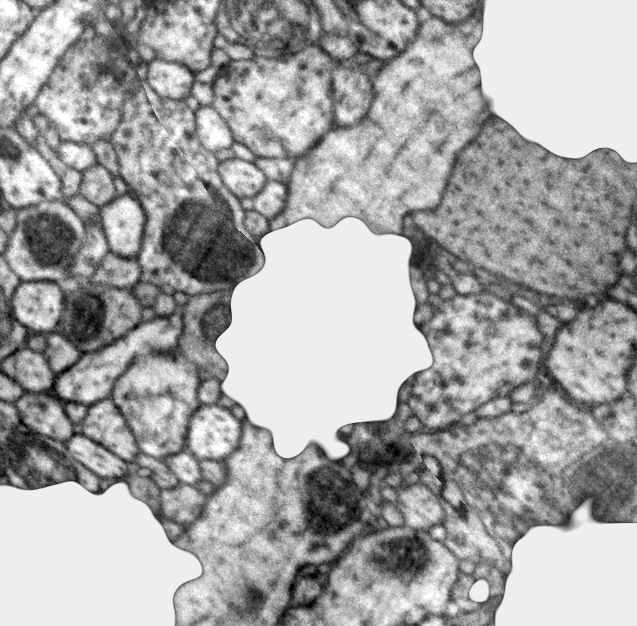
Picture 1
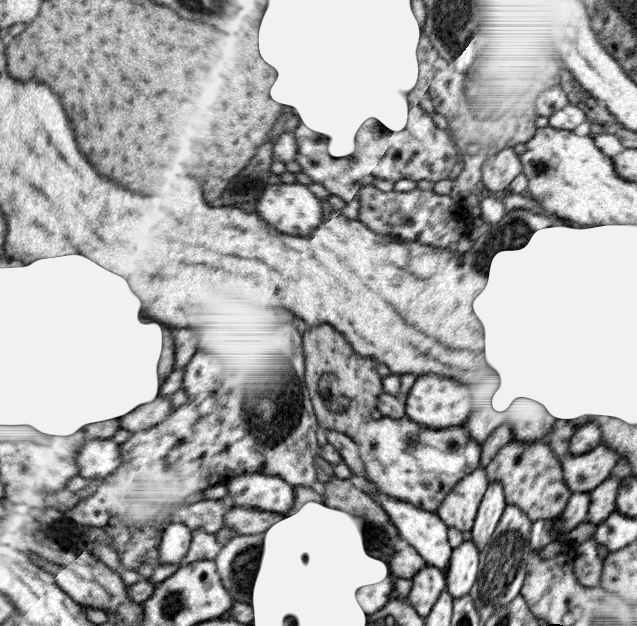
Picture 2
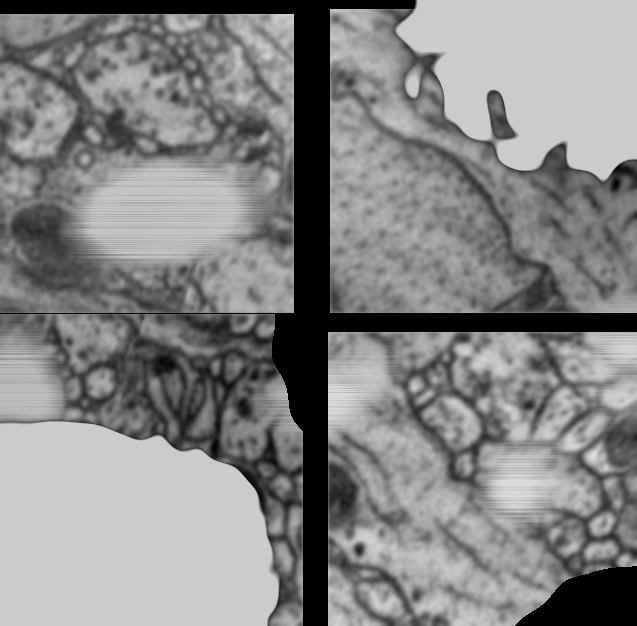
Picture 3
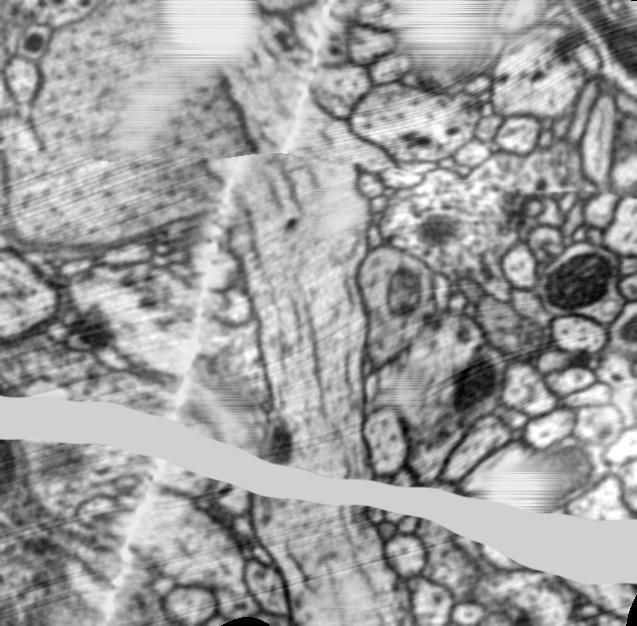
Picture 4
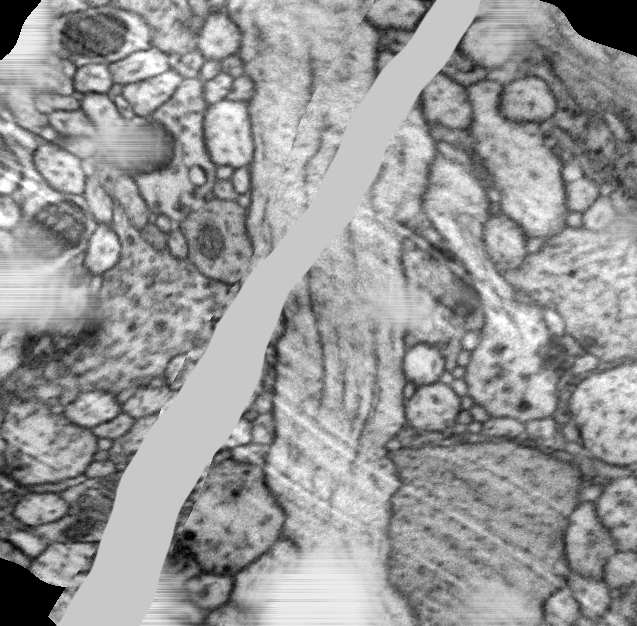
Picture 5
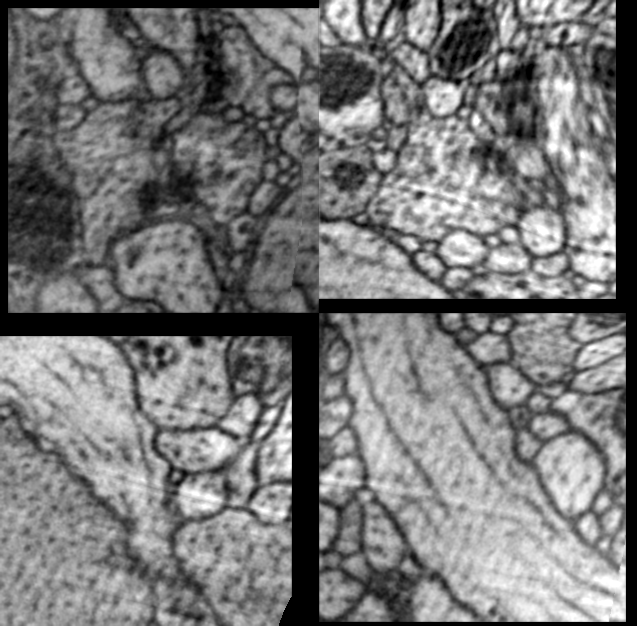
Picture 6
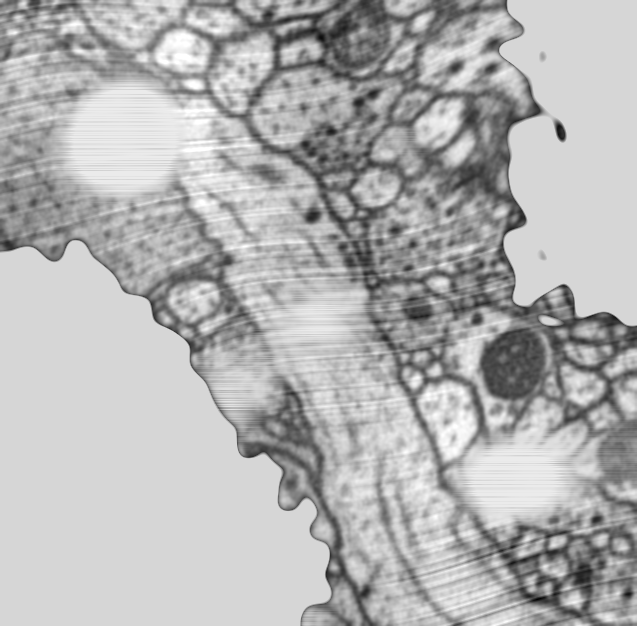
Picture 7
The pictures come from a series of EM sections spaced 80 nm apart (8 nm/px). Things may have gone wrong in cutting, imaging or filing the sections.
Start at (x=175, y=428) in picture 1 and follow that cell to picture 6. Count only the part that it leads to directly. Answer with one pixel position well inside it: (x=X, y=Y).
(x=334, y=93)

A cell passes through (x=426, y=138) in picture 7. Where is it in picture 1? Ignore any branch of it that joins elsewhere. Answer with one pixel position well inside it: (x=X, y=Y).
(x=171, y=80)

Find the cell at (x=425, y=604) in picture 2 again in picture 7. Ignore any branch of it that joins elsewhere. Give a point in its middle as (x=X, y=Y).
(x=590, y=355)

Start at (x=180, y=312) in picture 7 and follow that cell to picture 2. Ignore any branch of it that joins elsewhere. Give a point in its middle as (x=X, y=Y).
(x=291, y=207)

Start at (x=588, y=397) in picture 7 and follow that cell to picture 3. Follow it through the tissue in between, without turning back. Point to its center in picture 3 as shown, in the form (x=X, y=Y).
(x=577, y=365)

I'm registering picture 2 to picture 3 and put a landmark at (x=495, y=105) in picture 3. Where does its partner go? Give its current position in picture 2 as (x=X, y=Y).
(x=51, y=246)

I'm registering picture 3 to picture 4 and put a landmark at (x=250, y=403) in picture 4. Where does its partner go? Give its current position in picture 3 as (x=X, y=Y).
(x=261, y=121)

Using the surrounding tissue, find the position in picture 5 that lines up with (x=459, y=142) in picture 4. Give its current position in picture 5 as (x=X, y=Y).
(x=151, y=415)

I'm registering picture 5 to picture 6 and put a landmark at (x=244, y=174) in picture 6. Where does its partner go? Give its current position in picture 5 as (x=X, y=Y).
(x=505, y=396)

